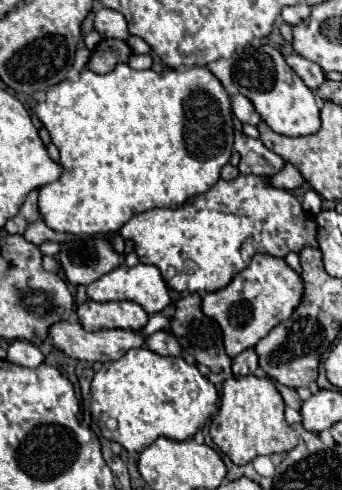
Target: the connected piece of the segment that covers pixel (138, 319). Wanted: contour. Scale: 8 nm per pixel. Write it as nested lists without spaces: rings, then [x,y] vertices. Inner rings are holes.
[[[88,299],[78,307],[78,319],[86,331],[100,331],[100,329],[138,331],[148,323],[148,313],[134,301],[96,303]]]

